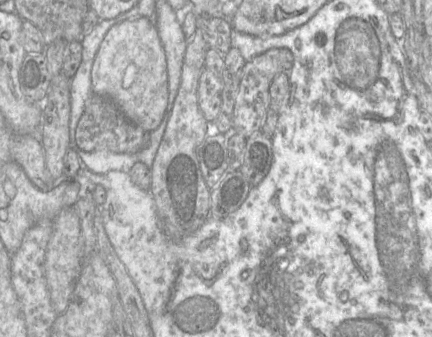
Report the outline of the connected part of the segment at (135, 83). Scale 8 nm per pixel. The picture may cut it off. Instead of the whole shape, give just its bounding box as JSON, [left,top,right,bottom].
[92,18,167,132]

